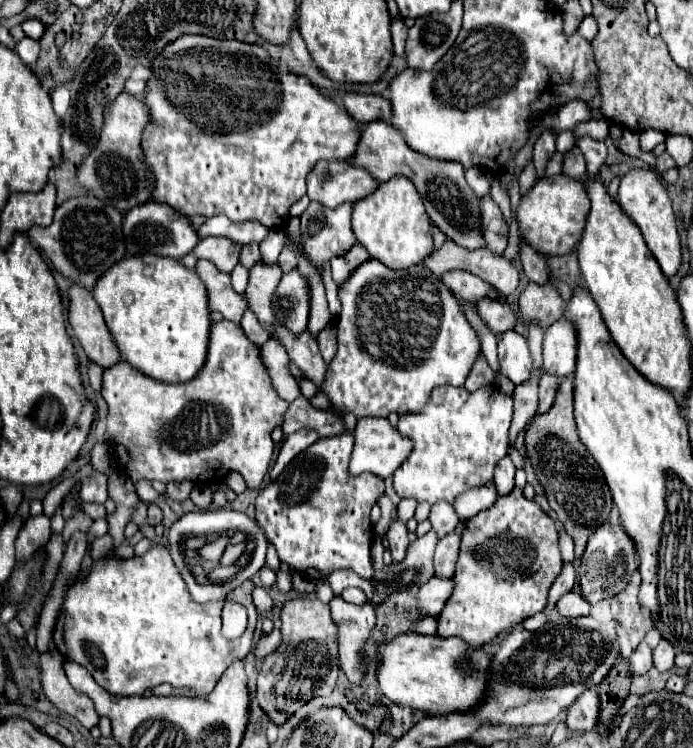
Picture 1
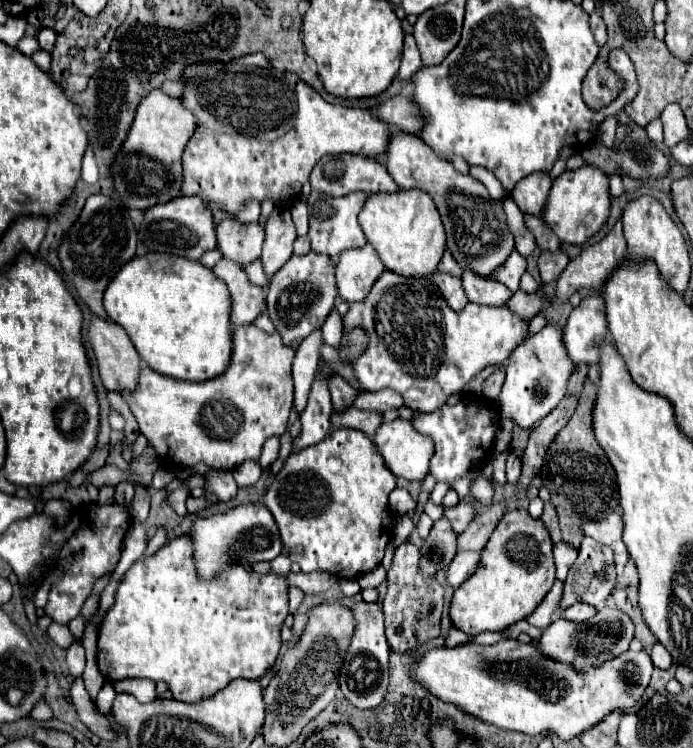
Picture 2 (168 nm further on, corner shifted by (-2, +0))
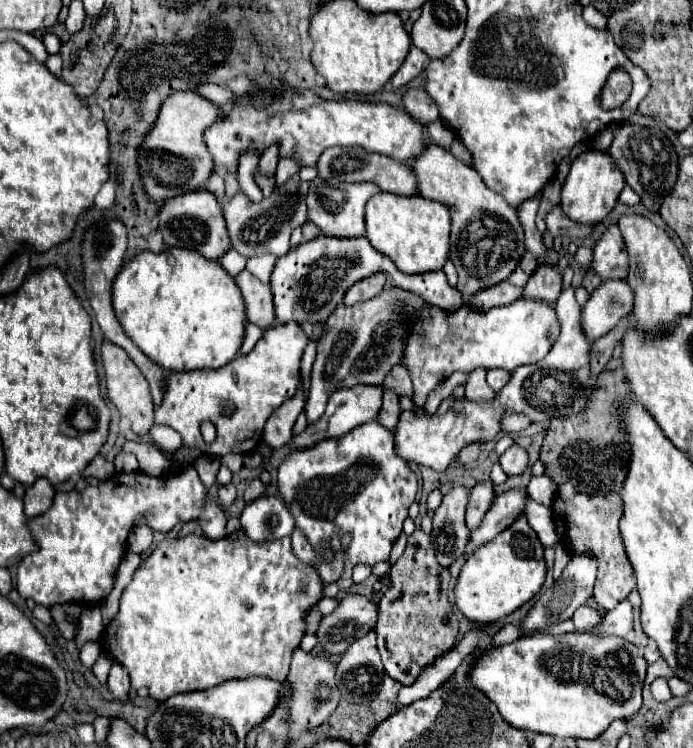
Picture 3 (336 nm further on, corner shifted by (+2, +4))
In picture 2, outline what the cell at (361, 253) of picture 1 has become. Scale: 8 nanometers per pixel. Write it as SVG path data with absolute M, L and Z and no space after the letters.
M372 246L346 250L336 262L336 284L338 294L346 302L358 302L366 298L372 282L380 276L384 264L376 258Z

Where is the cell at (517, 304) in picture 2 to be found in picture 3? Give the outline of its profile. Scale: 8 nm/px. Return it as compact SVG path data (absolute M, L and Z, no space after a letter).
M542 264L528 280L524 288L524 298L530 296L530 298L546 300L546 302L556 302L560 292L562 292L562 274L558 266Z

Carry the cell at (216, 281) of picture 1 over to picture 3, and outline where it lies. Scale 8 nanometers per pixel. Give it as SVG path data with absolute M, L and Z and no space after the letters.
M242 270L236 276L236 284L242 290L242 296L246 300L246 314L248 320L262 330L274 326L274 302L272 302L272 288L270 284L260 282L256 276L252 276L248 270Z

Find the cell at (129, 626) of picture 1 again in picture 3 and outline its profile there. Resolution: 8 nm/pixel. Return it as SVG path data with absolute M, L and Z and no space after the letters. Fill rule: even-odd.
M240 528L236 532L232 532L226 538L220 540L208 540L206 536L184 536L184 538L176 538L176 540L164 540L158 544L158 548L146 558L146 562L142 562L142 566L136 570L132 582L128 584L128 588L122 592L120 598L120 610L116 614L116 618L108 624L108 628L104 628L104 638L106 638L106 654L120 662L122 666L128 668L130 672L130 682L132 688L148 688L148 696L164 702L170 696L176 694L184 694L184 692L196 692L196 690L208 690L216 684L222 684L226 680L232 678L250 678L250 676L266 676L266 678L274 678L284 682L288 676L288 668L290 668L290 660L292 660L292 652L300 646L302 636L306 632L306 614L308 610L312 610L318 600L324 596L324 582L320 580L318 572L314 566L306 566L304 562L300 562L294 552L292 552L292 542L290 536L280 538L280 540L266 540L266 542L254 542L246 536L246 532ZM306 582L306 588L300 590L300 584Z

